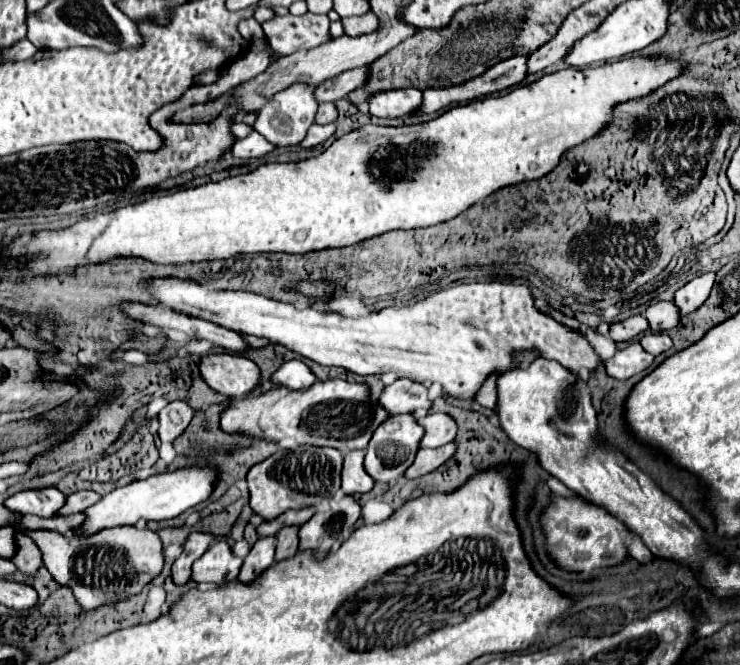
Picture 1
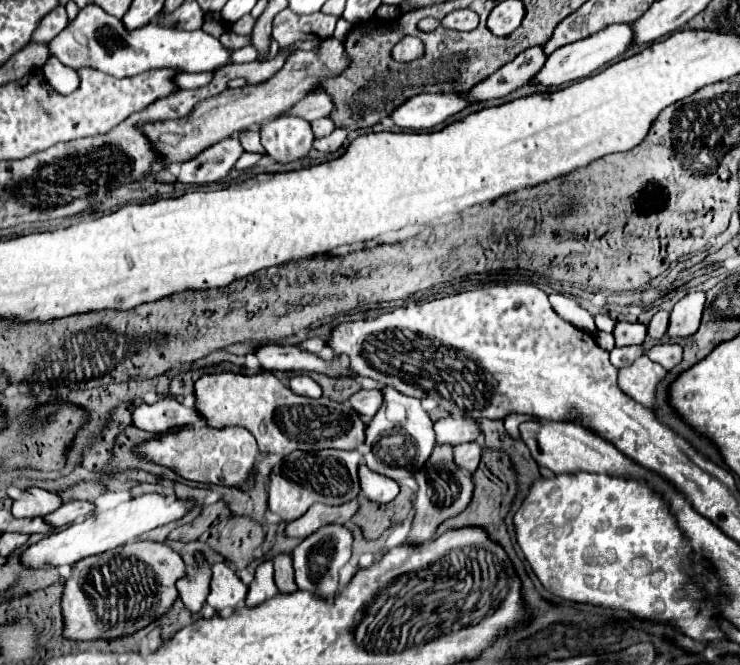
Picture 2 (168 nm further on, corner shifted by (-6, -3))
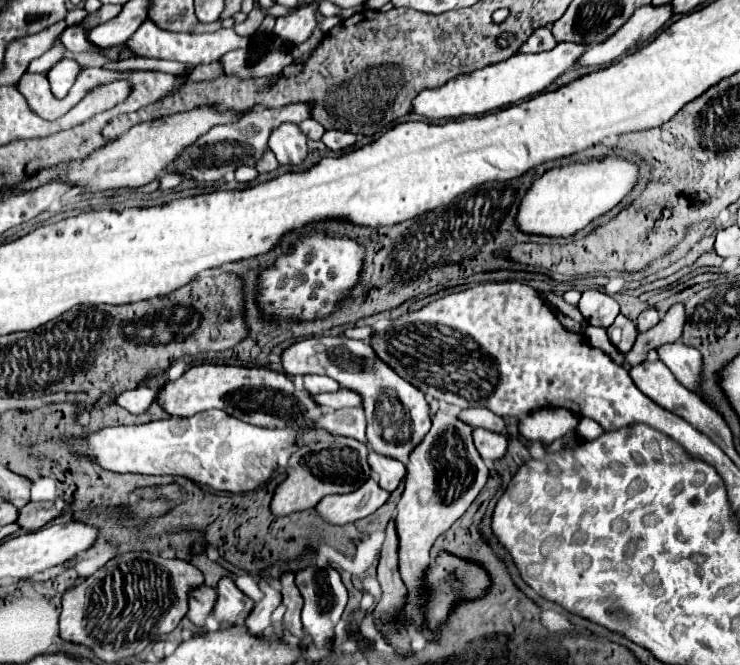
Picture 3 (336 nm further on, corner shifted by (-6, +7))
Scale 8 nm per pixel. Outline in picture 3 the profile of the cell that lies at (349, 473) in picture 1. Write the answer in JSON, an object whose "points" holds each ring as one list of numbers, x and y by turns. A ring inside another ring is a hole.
{"points":[[375,452,369,454,369,466,375,472,377,482,387,492,393,492,399,486,399,482,403,480,403,476,405,476,405,466,399,460,393,460,393,458,387,458,387,456,379,456]]}

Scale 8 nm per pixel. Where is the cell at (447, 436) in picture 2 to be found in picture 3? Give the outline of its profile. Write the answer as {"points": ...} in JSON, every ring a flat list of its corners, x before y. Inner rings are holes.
{"points":[[467,408,467,410,461,410,459,418,467,420,467,424,475,426,475,428,487,428,491,432,503,432,507,426,505,426,505,420,495,416,491,410,487,408]]}

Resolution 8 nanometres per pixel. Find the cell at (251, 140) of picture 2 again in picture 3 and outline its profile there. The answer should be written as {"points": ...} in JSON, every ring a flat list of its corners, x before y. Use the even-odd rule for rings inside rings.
{"points":[[267,152,267,156,263,156,261,164,257,166,257,172,259,172,259,174,267,174,267,172,273,172,273,170,277,170,277,168,279,168,279,162,275,160,275,156,273,156,271,152]]}

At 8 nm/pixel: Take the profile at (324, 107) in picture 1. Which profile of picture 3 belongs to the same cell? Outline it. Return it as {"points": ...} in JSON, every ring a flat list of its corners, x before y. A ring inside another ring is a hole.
{"points":[[313,118,303,120,303,122,299,124,299,128,301,128,301,132,303,132,309,140,321,140,321,136,323,136,323,132,325,132,325,128,323,128,317,120,313,120]]}

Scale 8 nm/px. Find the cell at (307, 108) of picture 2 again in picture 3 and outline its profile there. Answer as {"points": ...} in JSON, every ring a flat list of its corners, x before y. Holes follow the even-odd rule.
{"points":[[289,104,283,108,255,108,239,116,239,120,223,124,223,126,215,126,205,136,199,136,195,144,187,146,175,158,169,170,179,172,183,178,191,178,195,182,219,182,221,178,225,178,229,172,235,172,243,164,253,168,267,152,267,140,277,126,285,122,301,124,307,116,309,116,307,104]]}

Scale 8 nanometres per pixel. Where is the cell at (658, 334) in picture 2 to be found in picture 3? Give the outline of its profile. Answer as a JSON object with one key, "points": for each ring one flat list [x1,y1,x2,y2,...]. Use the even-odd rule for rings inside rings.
{"points":[[649,308,649,310,645,310,645,312,639,314,635,326,637,326,639,332,647,332,647,330,653,328,657,322,659,322,659,312,657,312,655,308]]}

